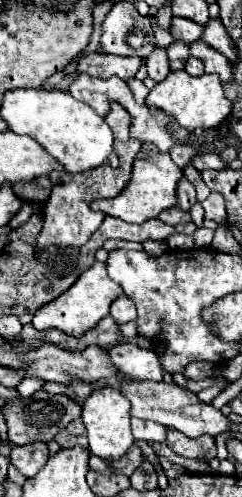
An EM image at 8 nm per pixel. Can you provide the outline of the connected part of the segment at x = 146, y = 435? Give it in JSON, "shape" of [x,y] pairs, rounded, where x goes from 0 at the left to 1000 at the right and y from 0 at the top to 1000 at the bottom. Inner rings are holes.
{"shape":[[[550,839],[541,843],[541,863],[558,883],[591,883],[616,891],[674,891],[682,887],[682,859],[640,847],[591,847]]]}

